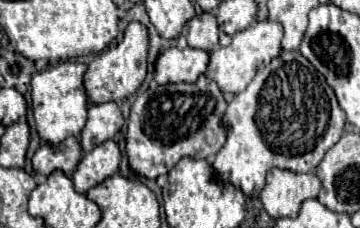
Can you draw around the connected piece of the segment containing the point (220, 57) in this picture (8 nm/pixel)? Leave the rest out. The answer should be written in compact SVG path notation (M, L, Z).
M256 20L246 30L240 30L232 36L230 46L218 48L210 52L210 64L206 70L206 76L216 80L218 86L224 90L224 94L236 94L242 92L254 78L254 74L268 66L280 52L282 52L282 26L274 20Z

